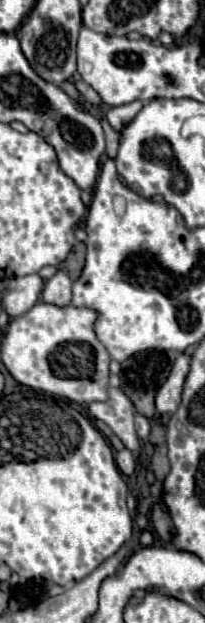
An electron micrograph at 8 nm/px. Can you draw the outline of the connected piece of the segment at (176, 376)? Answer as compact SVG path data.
M179 354L165 384L159 388L159 392L155 396L155 408L159 414L173 414L179 408L187 370L189 370L189 356Z

